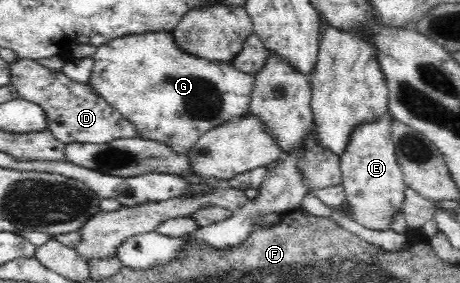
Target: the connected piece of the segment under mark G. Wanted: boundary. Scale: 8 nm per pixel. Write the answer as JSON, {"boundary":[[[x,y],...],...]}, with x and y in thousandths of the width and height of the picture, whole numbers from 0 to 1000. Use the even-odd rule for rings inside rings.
{"boundary":[[[352,106],[346,113],[317,113],[254,131],[252,138],[215,159],[202,187],[202,205],[204,230],[200,265],[193,272],[193,297],[239,371],[243,371],[246,382],[252,382],[252,389],[257,389],[270,417],[278,420],[278,428],[287,431],[287,438],[296,445],[296,459],[300,459],[302,477],[309,488],[361,505],[361,512],[385,541],[407,541],[417,519],[422,519],[422,512],[426,512],[439,477],[452,470],[454,456],[461,456],[489,428],[517,420],[517,413],[535,406],[541,396],[546,329],[554,290],[552,269],[513,244],[500,219],[461,216],[400,184],[400,177],[391,173],[391,163],[383,155],[383,141],[378,141],[374,113]]]}

